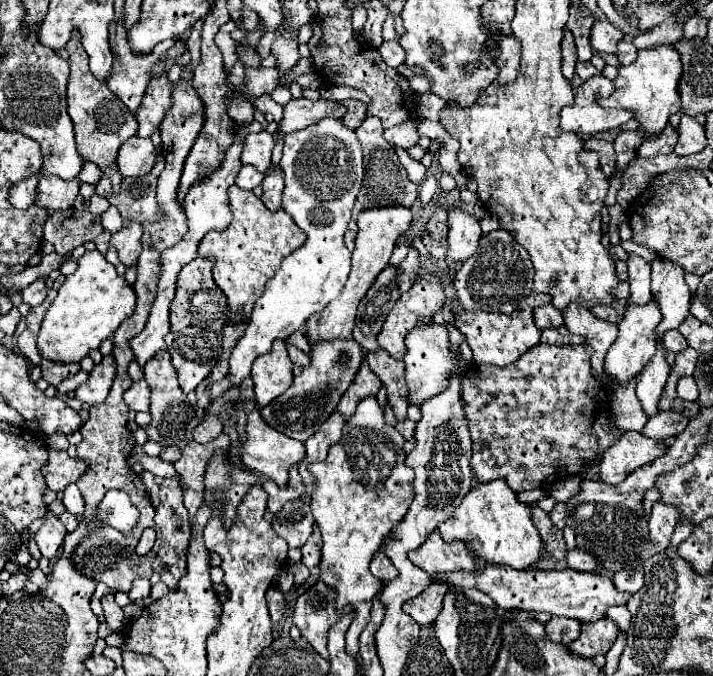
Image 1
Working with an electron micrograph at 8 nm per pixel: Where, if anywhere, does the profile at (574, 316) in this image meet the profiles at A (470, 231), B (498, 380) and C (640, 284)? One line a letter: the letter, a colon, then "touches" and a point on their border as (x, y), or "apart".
A: apart
B: touches (590, 364)
C: apart

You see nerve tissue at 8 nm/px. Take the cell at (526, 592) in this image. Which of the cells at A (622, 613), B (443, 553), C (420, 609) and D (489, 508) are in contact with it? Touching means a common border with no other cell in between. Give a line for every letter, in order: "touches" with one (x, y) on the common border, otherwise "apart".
A: touches (612, 606)
B: touches (453, 571)
C: touches (440, 581)
D: touches (511, 566)

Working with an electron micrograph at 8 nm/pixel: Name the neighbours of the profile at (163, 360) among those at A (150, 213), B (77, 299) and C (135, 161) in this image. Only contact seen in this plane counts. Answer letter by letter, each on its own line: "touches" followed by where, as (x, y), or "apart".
A: apart
B: apart
C: apart

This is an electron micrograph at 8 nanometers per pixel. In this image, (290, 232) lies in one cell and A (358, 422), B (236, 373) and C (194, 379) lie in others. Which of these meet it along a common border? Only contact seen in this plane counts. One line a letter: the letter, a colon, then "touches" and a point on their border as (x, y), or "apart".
A: apart
B: touches (281, 259)
C: touches (223, 294)

